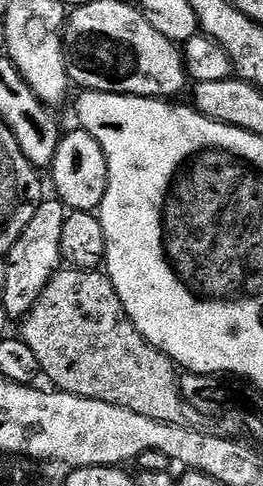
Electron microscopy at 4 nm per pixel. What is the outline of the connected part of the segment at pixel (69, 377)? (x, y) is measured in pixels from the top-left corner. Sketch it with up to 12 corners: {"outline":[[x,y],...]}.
{"outline":[[56,272],[21,324],[55,390],[185,425],[179,370],[105,272]]}

